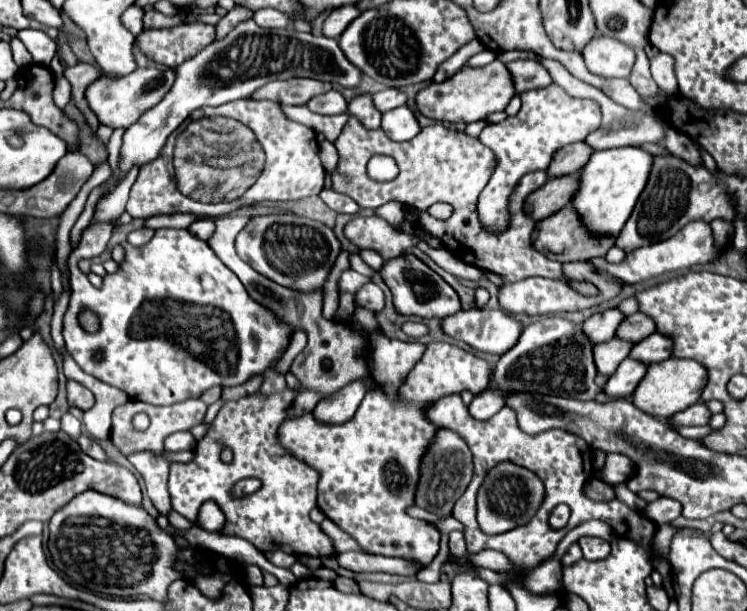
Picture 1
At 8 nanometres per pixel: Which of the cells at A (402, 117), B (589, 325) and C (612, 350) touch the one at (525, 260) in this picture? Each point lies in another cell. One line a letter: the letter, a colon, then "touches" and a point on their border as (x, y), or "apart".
A: touches (393, 139)
B: apart
C: apart

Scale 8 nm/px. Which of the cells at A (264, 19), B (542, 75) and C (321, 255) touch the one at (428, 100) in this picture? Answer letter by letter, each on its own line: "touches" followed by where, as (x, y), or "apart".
A: apart
B: touches (511, 77)
C: apart

